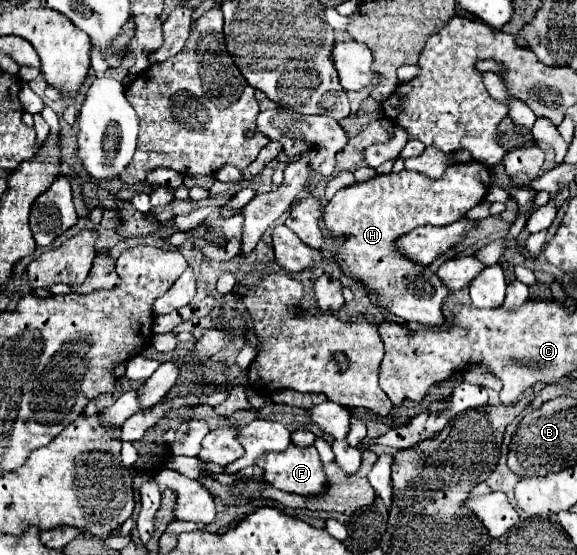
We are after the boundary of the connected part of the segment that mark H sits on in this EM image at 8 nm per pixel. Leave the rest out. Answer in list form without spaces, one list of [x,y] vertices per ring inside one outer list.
[[[470,160],[466,166],[450,166],[442,178],[430,178],[422,172],[408,172],[402,170],[398,174],[390,172],[386,176],[374,176],[372,180],[352,184],[348,188],[342,188],[336,192],[336,196],[326,204],[322,224],[326,230],[332,232],[334,244],[334,260],[344,276],[348,276],[354,282],[360,282],[368,294],[368,298],[374,298],[378,306],[392,312],[394,316],[404,318],[406,322],[420,322],[424,326],[440,326],[444,322],[442,316],[442,304],[446,300],[446,288],[440,286],[440,278],[434,272],[428,272],[428,266],[408,262],[396,248],[396,240],[408,232],[412,232],[416,226],[432,224],[432,226],[446,226],[452,224],[468,214],[470,208],[482,202],[492,182],[490,168],[482,162]]]

